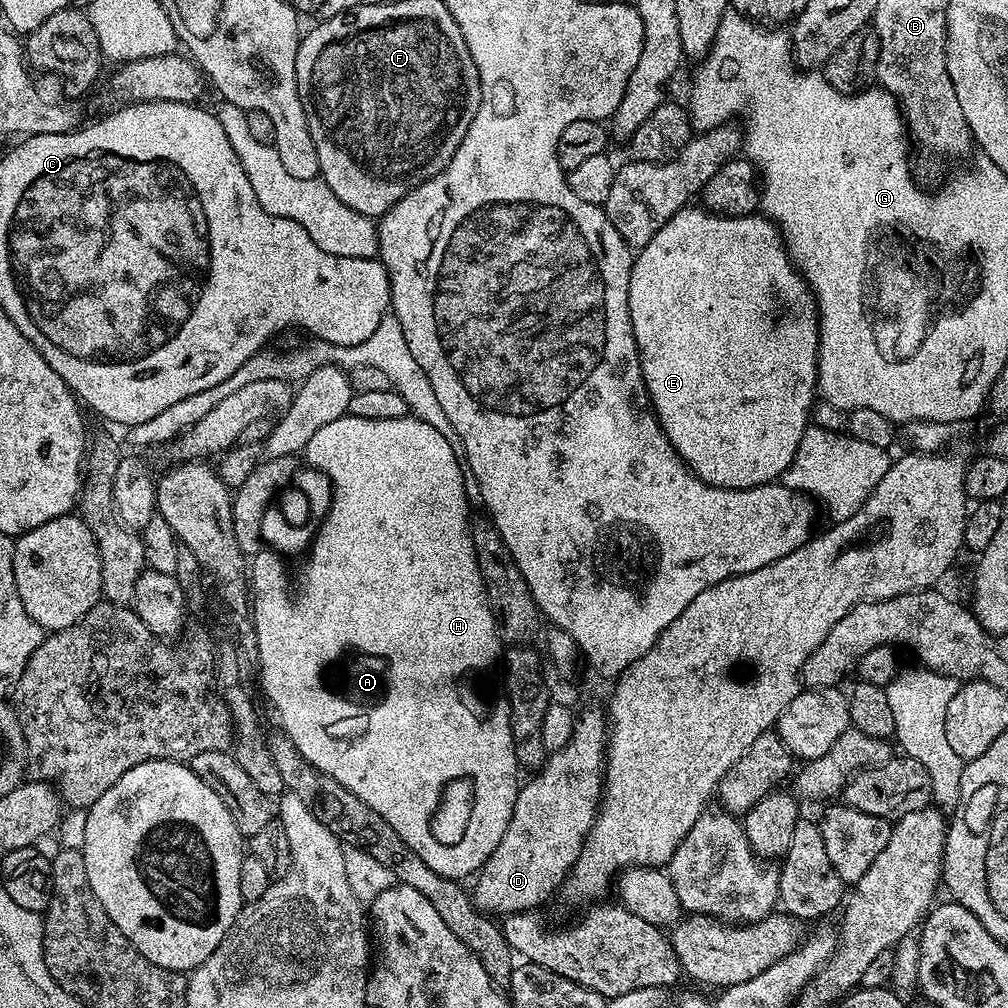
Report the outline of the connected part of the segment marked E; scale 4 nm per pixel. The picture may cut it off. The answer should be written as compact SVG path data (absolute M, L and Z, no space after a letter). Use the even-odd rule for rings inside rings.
M685 210L674 214L670 222L650 242L645 248L639 249L638 258L632 261L632 287L630 289L630 307L632 309L632 329L636 344L640 348L640 365L642 366L642 378L648 386L648 399L656 409L656 421L664 428L666 438L674 446L674 450L680 453L680 457L685 460L688 467L693 469L697 476L701 477L708 484L717 486L751 486L753 484L770 484L780 478L788 466L791 465L793 453L798 450L801 431L810 424L810 405L817 399L818 385L816 382L816 362L818 359L818 309L815 299L810 298L810 289L802 282L800 271L794 267L791 259L786 258L784 237L779 235L775 227L770 226L769 221L764 218L721 218L714 212L699 210L692 212Z

